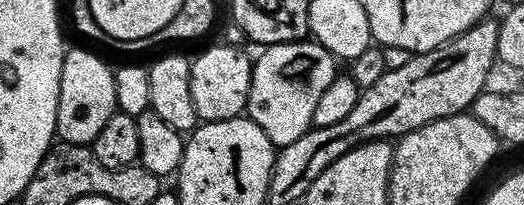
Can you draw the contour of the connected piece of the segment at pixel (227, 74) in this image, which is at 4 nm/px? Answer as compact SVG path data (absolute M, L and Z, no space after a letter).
M218 44L203 50L191 58L191 75L189 76L189 92L193 92L193 108L197 108L200 123L216 122L240 117L246 111L249 84L251 83L252 55L246 54L246 49L238 46Z

